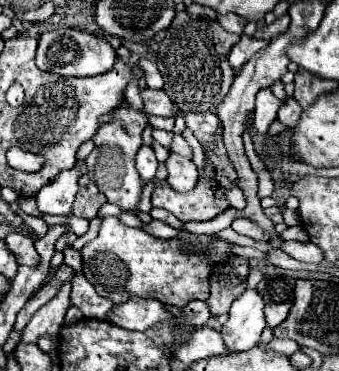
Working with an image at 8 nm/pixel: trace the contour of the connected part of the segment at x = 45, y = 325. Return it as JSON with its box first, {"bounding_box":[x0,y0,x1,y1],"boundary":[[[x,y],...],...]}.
{"bounding_box":[21,283,71,343],"boundary":[[[65,283],[61,287],[61,291],[31,317],[31,321],[27,323],[27,327],[23,329],[23,335],[21,335],[23,343],[37,343],[39,337],[43,337],[43,335],[59,333],[65,311],[71,305],[69,293],[71,293],[71,283]]]}

